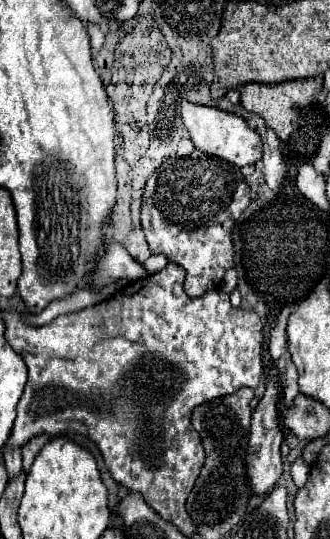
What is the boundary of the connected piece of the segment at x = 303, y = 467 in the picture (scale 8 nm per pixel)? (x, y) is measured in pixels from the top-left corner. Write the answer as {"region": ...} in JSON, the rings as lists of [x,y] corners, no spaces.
{"region":[[[296,459],[294,463],[292,463],[292,479],[294,479],[294,483],[296,483],[296,487],[300,489],[306,481],[308,481],[308,475],[310,475],[310,467],[304,463],[304,459]]]}

